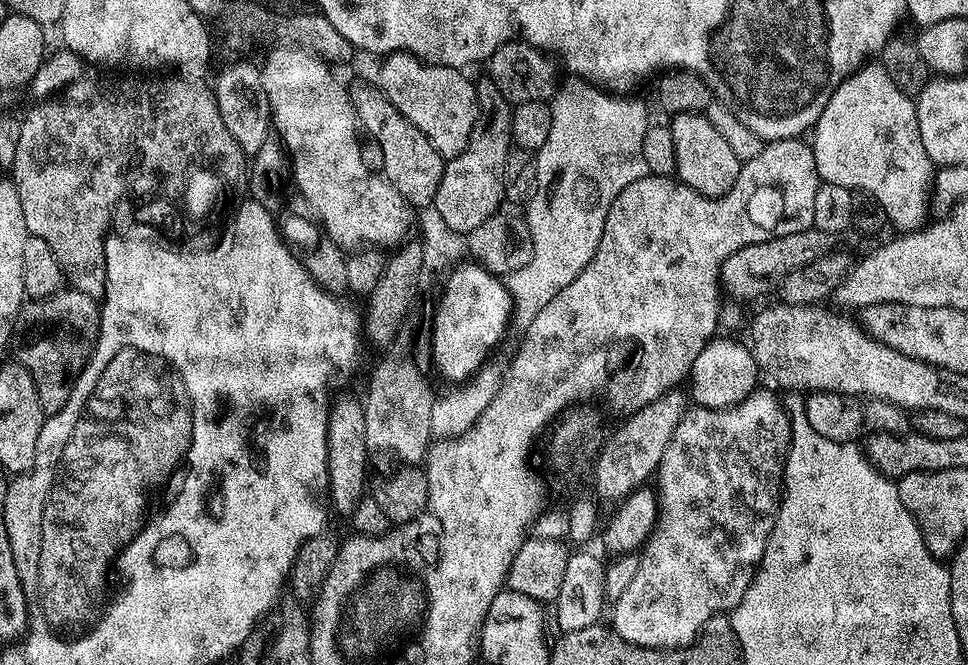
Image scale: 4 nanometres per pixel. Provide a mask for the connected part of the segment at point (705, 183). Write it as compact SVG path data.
M678 112L671 117L674 134L674 155L678 157L676 176L681 184L690 186L703 196L725 196L740 173L741 161L734 149L714 130L714 122L704 112Z

